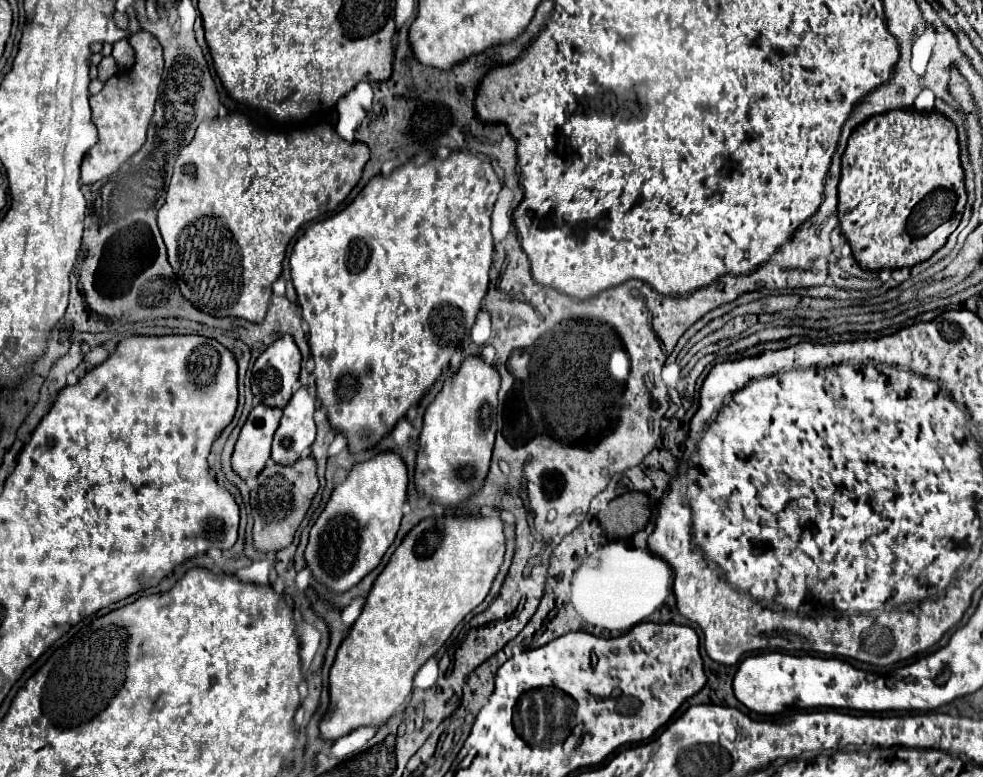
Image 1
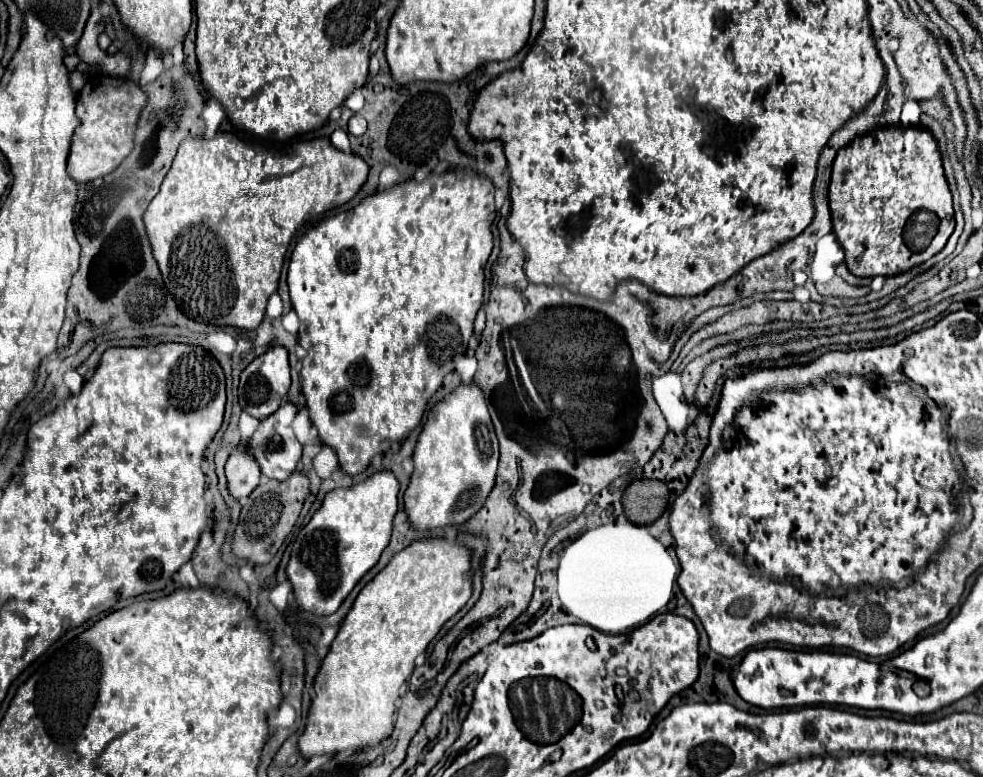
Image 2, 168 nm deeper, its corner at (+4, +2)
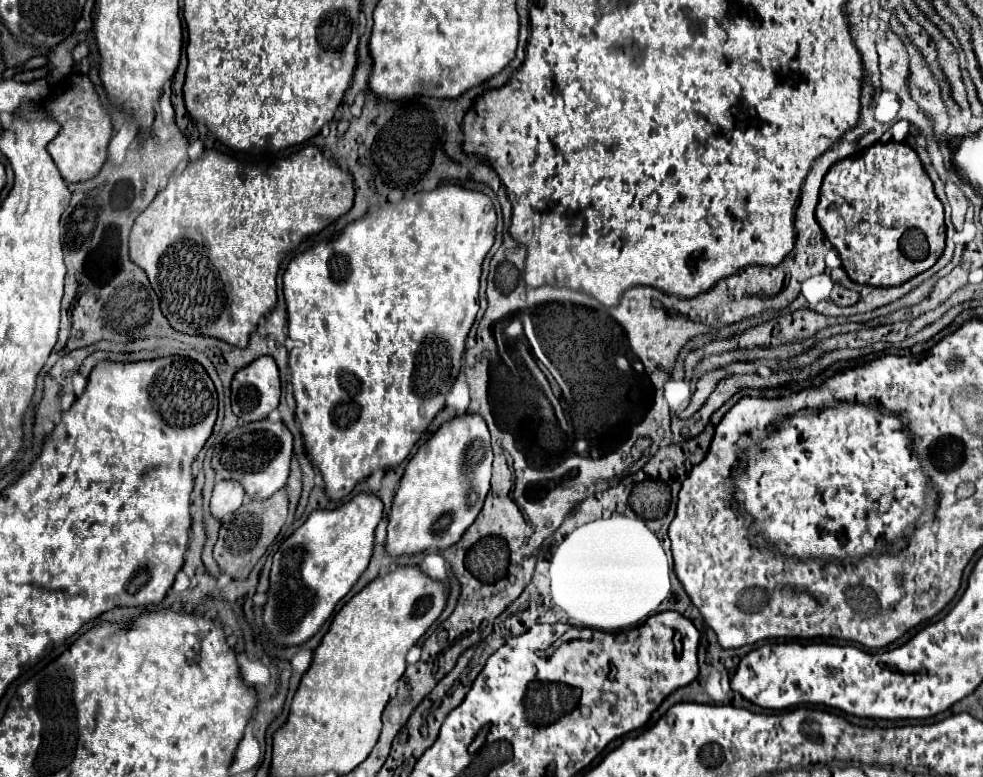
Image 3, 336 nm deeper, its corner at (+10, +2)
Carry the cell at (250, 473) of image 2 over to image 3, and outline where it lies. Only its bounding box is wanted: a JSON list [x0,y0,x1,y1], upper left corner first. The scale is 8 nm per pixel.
[210,481,244,521]

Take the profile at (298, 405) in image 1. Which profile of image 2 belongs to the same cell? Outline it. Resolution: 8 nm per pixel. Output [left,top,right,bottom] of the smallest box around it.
[250,401,302,481]

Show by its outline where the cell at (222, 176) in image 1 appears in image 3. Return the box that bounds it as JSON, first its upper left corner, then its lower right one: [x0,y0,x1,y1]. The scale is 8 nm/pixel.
[130,145,354,349]

